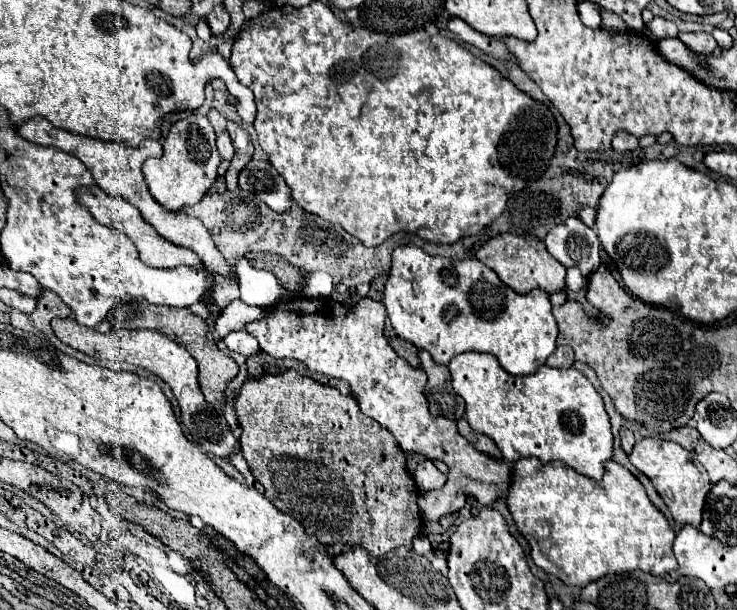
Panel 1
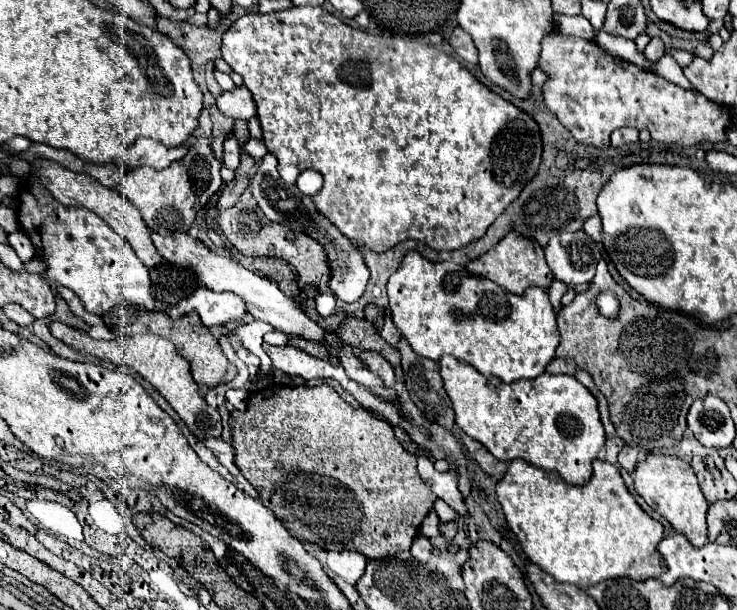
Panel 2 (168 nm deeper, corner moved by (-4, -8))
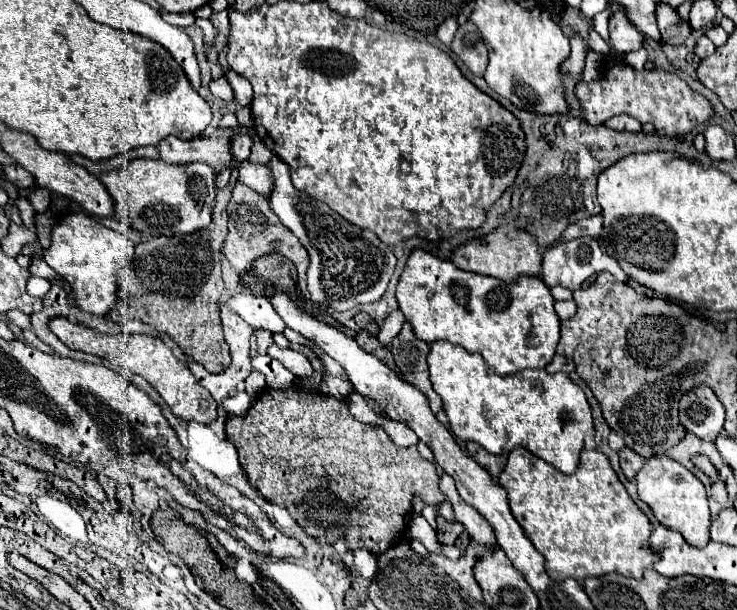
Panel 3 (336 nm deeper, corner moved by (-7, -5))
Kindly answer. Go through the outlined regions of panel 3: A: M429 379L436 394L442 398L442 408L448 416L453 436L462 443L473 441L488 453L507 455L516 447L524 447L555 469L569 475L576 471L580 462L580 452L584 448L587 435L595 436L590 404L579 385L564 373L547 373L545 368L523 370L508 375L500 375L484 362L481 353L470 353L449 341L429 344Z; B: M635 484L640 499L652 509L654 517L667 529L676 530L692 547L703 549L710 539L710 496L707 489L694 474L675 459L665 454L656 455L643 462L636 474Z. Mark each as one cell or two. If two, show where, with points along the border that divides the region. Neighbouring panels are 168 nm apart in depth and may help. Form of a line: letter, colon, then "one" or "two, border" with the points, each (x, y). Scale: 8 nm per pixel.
A: one
B: one

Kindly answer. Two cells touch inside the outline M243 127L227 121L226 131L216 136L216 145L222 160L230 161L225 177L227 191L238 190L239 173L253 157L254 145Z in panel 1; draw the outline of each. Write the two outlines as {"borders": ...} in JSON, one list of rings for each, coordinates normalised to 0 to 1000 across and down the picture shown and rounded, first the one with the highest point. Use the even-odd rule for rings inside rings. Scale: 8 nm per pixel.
{"borders":[[[[308,198],[307,216],[312,220],[318,239],[316,261],[312,262],[305,290],[305,303],[308,313],[316,315],[323,311],[324,284],[332,270],[336,269],[343,257],[345,238],[339,230],[336,216],[320,200]]],[[[305,215],[293,223],[293,238],[301,262],[312,264],[316,261],[318,239],[311,218]]]]}

